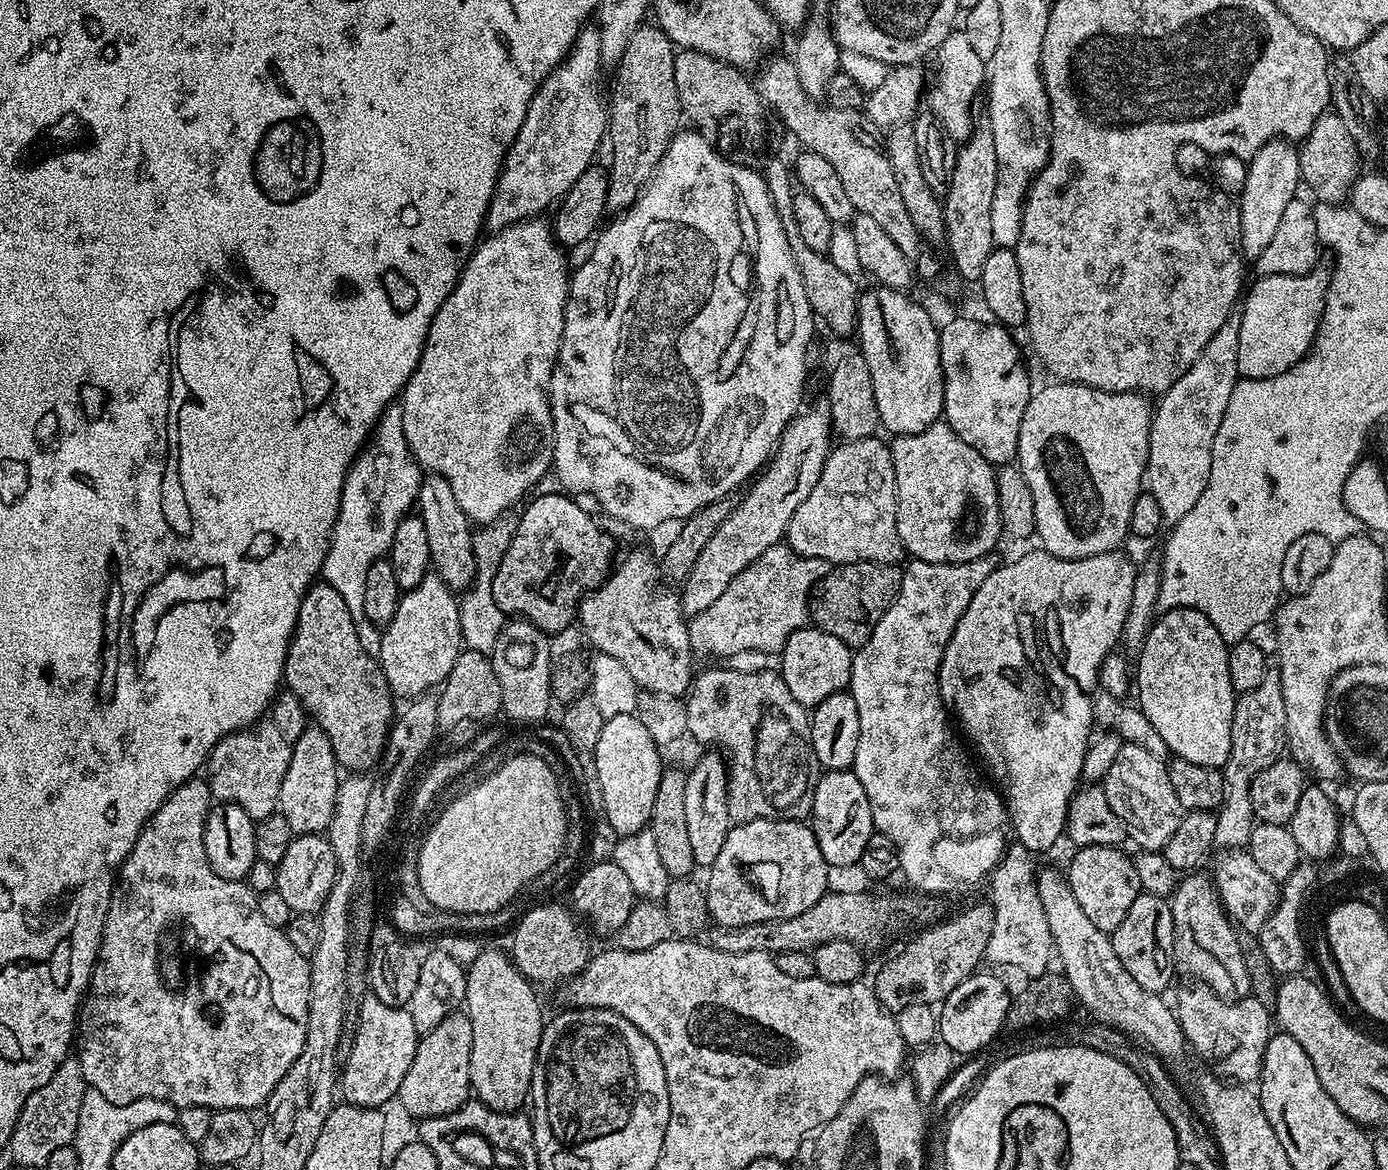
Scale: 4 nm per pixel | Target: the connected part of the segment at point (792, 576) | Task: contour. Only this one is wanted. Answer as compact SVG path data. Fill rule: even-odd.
M781 542L770 546L742 574L738 574L722 590L715 602L688 620L688 633L693 649L708 656L740 656L743 652L784 651L794 630L809 623L808 597L827 572L827 560L813 556L799 556Z

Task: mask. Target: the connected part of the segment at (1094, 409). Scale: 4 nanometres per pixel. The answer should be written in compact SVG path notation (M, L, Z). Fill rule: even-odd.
M1048 382L1045 388L1037 387L1033 391L1030 402L1026 406L1026 414L1022 414L1022 426L1018 434L1018 466L1026 478L1026 486L1030 486L1030 494L1034 494L1034 518L1036 519L1036 536L1041 540L1043 551L1063 560L1081 560L1094 554L1115 552L1121 547L1124 536L1129 535L1130 514L1134 511L1134 502L1140 497L1146 484L1148 470L1148 451L1150 450L1150 426L1154 404L1145 393L1138 392L1107 392L1091 388L1085 384L1067 382Z

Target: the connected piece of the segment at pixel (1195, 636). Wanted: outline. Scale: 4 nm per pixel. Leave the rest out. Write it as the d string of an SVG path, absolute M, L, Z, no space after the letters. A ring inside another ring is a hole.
M1197 608L1167 609L1167 611L1153 623L1152 627L1149 628L1148 636L1138 649L1140 665L1137 667L1135 665L1134 668L1134 688L1137 693L1140 691L1138 707L1144 712L1146 718L1150 720L1150 724L1154 726L1154 730L1158 730L1159 737L1162 738L1162 741L1166 742L1169 753L1171 753L1175 759L1184 760L1188 764L1206 766L1207 768L1223 769L1226 758L1230 758L1230 726L1232 725L1232 715L1234 714L1237 693L1232 691L1232 683L1230 682L1228 650L1229 645L1225 644L1224 639L1218 634L1218 630L1214 630L1210 618L1206 618L1206 614L1202 614Z

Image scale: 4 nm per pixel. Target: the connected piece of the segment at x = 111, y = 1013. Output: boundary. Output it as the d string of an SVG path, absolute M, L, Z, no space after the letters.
M207 779L187 780L178 790L174 790L162 802L160 809L144 823L130 854L118 869L119 879L112 890L112 901L104 919L104 933L100 939L100 953L92 968L92 978L88 982L88 991L78 1013L78 1035L74 1040L74 1056L80 1061L82 1074L87 1087L98 1090L106 1102L129 1104L149 1096L165 1100L177 1110L186 1106L206 1106L213 1110L221 1108L247 1108L267 1105L268 1095L282 1082L286 1070L294 1066L302 1046L306 1042L308 1029L308 1007L310 1006L310 974L312 965L309 957L298 954L290 946L284 929L270 926L262 910L258 910L258 896L239 880L218 878L206 858L204 849L204 820L214 803L214 797L208 789Z

